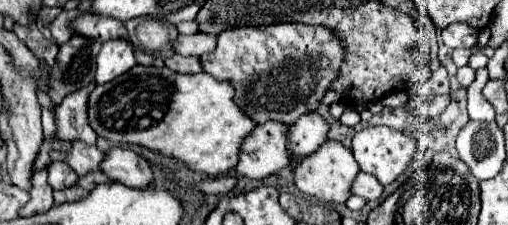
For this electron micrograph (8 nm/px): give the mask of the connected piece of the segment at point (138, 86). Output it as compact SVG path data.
M136 65L114 81L94 87L88 97L88 123L98 133L98 137L104 137L112 145L140 145L154 153L182 161L192 171L218 177L234 169L238 163L238 149L242 139L250 133L250 129L256 127L254 121L244 117L244 113L234 105L232 95L234 93L230 85L214 81L214 77L202 71L196 75L180 75L170 73L166 67Z

